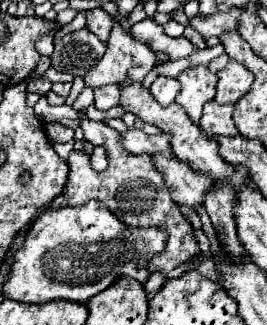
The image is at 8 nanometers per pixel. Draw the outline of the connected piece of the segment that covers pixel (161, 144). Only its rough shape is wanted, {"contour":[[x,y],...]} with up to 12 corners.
{"contour":[[129,128],[119,134],[125,150],[135,154],[167,152],[169,136],[149,136]]}

